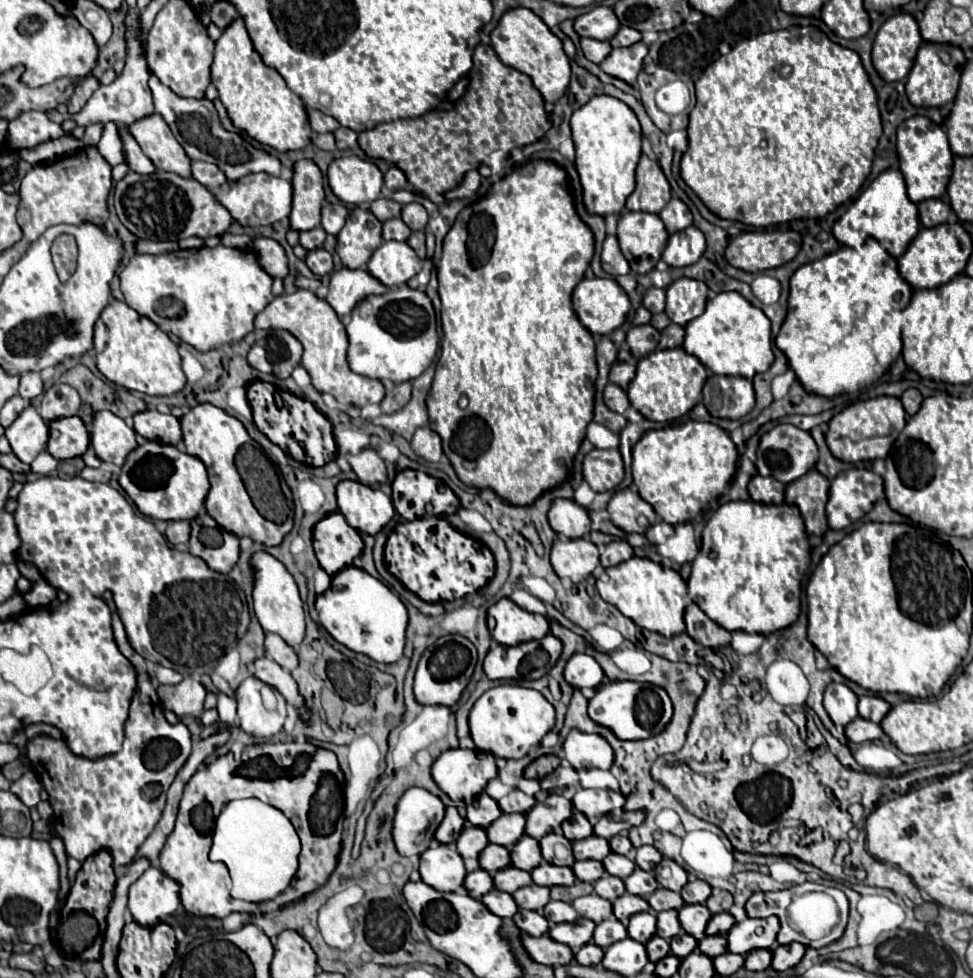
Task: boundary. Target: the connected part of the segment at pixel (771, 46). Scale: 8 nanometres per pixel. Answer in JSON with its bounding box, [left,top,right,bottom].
[681,26,883,228]

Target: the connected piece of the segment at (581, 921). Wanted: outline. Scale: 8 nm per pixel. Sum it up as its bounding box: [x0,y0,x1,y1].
[549,918,595,952]

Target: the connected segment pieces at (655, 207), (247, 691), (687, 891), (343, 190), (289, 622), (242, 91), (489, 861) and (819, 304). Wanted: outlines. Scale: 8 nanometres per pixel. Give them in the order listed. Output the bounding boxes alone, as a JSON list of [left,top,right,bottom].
[[625,154,671,214],[237,676,287,738],[681,878,711,904],[329,156,383,204],[253,552,305,648],[211,18,311,152],[479,844,511,876],[775,238,935,396]]

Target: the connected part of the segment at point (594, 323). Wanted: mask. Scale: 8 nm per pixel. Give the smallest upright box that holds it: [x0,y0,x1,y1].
[573,278,629,334]

